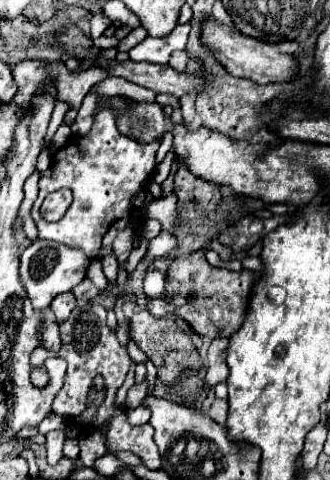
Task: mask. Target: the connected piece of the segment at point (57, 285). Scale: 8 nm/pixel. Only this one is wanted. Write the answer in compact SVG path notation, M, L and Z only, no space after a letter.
M44 239L32 241L20 255L20 281L32 301L32 307L36 311L42 311L50 307L56 295L64 291L72 291L84 279L88 265L90 265L90 259L84 257L84 253L80 253L78 249L72 249L54 241L44 241Z

